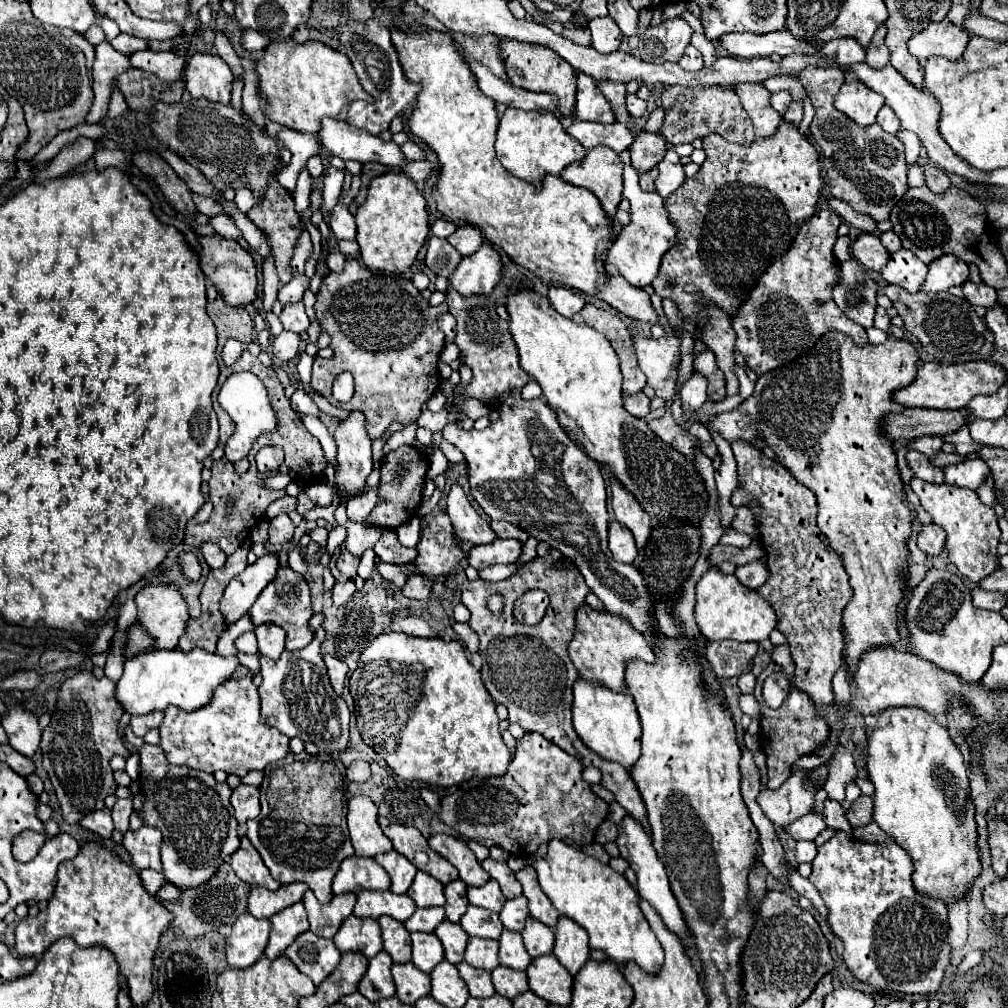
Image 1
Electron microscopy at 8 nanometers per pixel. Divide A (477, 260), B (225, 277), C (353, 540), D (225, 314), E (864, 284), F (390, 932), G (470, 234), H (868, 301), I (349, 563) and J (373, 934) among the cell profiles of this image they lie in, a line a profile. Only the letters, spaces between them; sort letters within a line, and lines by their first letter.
A
B
C
D
E H
F
G
I
J

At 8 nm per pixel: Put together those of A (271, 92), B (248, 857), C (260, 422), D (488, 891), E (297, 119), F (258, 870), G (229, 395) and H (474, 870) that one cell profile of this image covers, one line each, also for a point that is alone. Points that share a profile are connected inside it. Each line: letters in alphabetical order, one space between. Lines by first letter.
A E
B F
C G
D
H

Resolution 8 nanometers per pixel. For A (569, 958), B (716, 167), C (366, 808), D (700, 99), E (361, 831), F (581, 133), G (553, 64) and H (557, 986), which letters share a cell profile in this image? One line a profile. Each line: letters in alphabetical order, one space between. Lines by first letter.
A
B
C E
D
F
G
H

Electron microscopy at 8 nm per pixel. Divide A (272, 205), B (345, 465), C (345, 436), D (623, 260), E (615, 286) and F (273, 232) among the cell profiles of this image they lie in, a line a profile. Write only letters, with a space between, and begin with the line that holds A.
A F
B C
D
E

